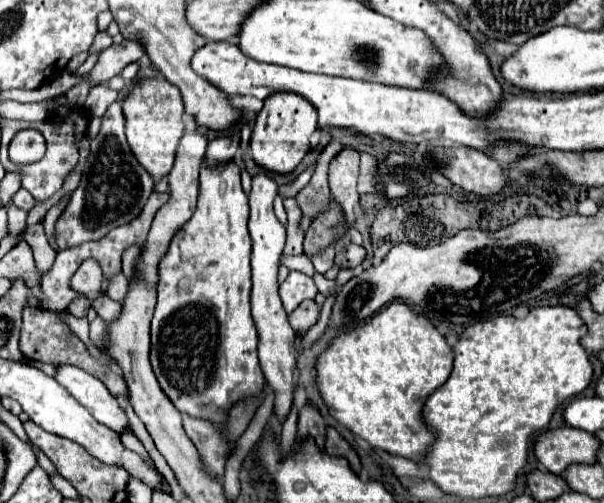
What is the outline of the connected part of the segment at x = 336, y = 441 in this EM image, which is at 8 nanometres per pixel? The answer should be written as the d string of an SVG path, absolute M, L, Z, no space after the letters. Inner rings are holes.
M327 428L327 436L325 436L325 450L327 454L335 454L335 456L345 456L351 464L351 468L359 474L361 470L361 462L359 462L359 456L357 452L349 446L349 442L345 442L345 438L335 430L335 428Z

